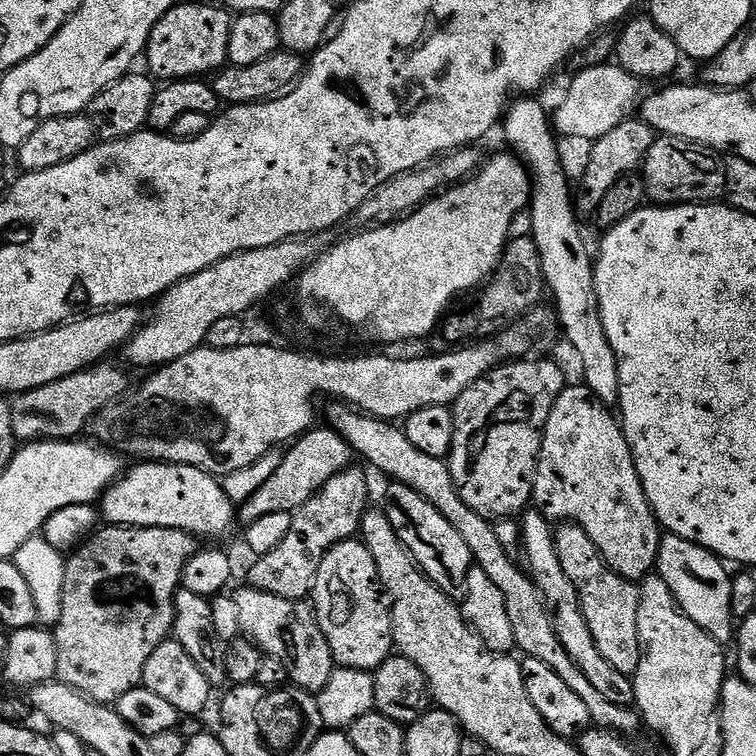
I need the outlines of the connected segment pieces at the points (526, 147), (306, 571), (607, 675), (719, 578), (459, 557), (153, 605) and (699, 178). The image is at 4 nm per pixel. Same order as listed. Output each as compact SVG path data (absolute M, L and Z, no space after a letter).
M516 98L509 103L503 117L502 129L508 139L511 151L518 157L532 177L532 199L530 201L530 213L532 212L532 229L530 235L532 241L538 246L538 254L542 258L544 267L544 283L550 293L550 300L556 303L554 315L558 321L559 331L564 331L570 347L576 351L580 359L580 372L584 387L591 390L603 404L609 406L619 405L620 383L618 382L618 358L614 358L614 350L610 346L610 338L606 338L606 330L602 326L602 314L598 306L598 294L596 293L596 265L594 263L593 249L588 249L584 236L580 233L581 221L574 207L574 188L568 185L568 176L560 165L560 148L556 145L557 133L554 131L550 112L536 101L536 98Z
M350 466L334 474L334 478L330 478L330 482L326 482L326 486L322 486L322 490L318 490L318 494L314 494L314 498L293 515L290 530L286 538L282 538L282 543L274 546L270 554L257 556L251 561L252 569L247 580L251 587L266 590L266 594L278 594L278 598L287 600L304 602L311 597L322 558L326 558L330 549L342 541L353 539L359 533L365 512L369 511L368 476L356 467Z
M528 510L523 513L519 521L520 534L522 537L522 556L528 559L526 572L536 585L537 590L542 594L543 601L552 618L554 630L566 648L566 653L574 660L574 664L582 674L586 674L587 680L594 685L609 702L614 706L632 708L636 702L633 677L622 674L622 670L614 670L602 654L598 654L598 646L594 646L594 634L590 634L590 626L586 626L586 618L582 614L582 606L570 578L562 571L562 562L558 562L558 550L556 549L556 538L554 528L544 515L535 510Z
M668 534L661 539L655 571L666 582L666 586L670 586L670 594L674 594L678 606L687 614L690 622L702 626L710 638L728 646L734 640L734 617L730 602L732 576L724 567L725 561L713 552L706 551L701 544Z
M392 482L388 486L388 497L382 504L382 511L390 518L390 526L394 526L394 534L398 534L402 546L406 546L421 572L438 586L438 590L453 598L463 597L466 578L474 567L465 539L422 494L400 483Z
M104 526L104 529L102 528L95 534L88 536L67 557L64 566L64 593L62 594L64 609L62 610L62 618L54 626L54 635L58 646L56 679L61 684L78 690L84 696L89 696L94 702L112 706L115 705L118 698L122 698L122 694L126 694L126 690L134 690L143 685L146 662L150 658L150 654L154 654L154 650L158 650L158 646L162 641L169 639L172 630L172 619L174 618L176 594L182 587L186 562L198 551L198 540L197 537L191 536L188 532L170 530L169 528L122 528L119 526Z
M657 135L642 165L644 191L656 206L716 202L725 195L726 170L721 153L682 138Z

